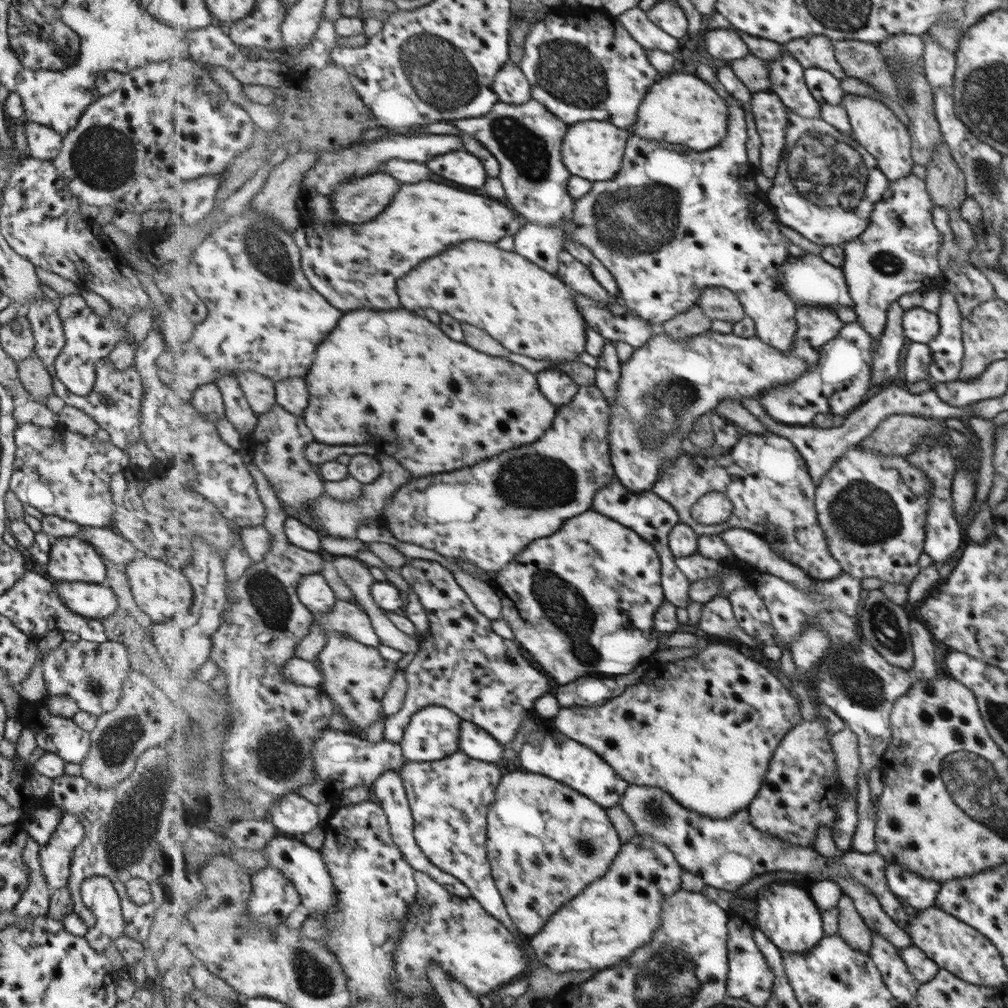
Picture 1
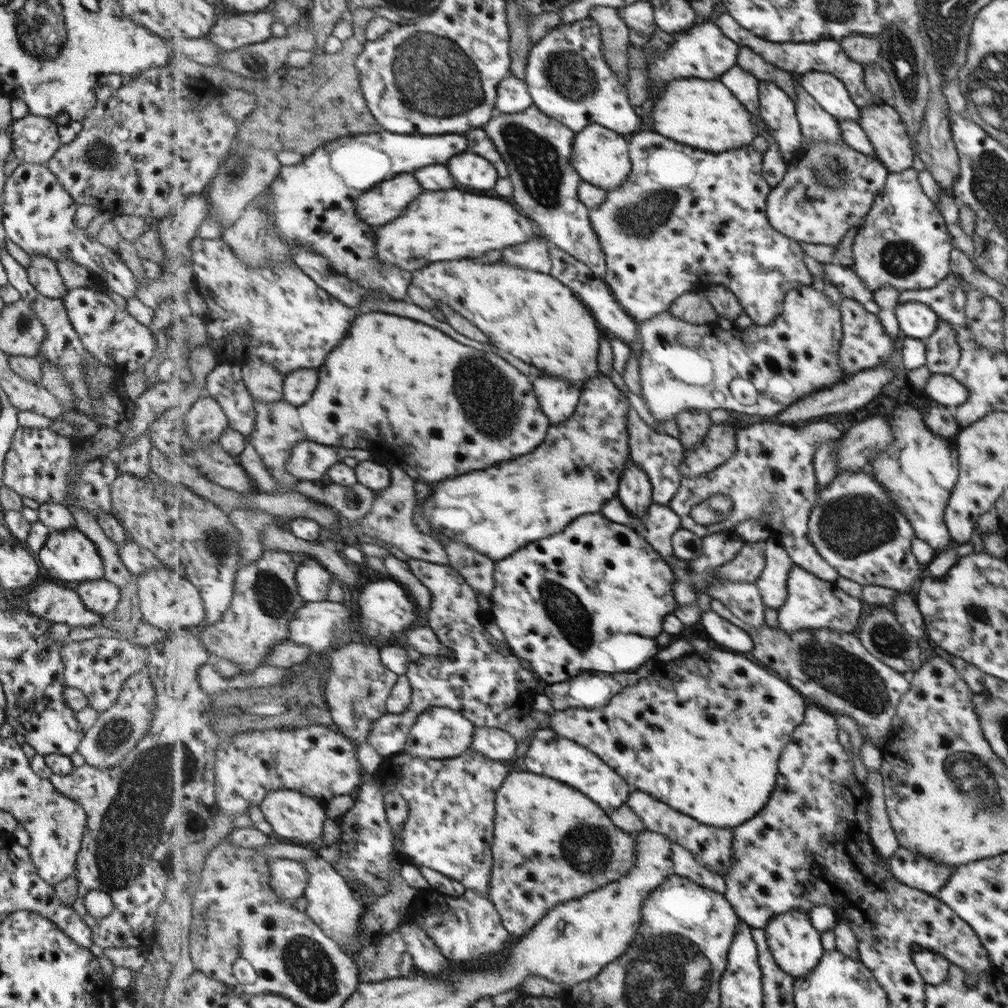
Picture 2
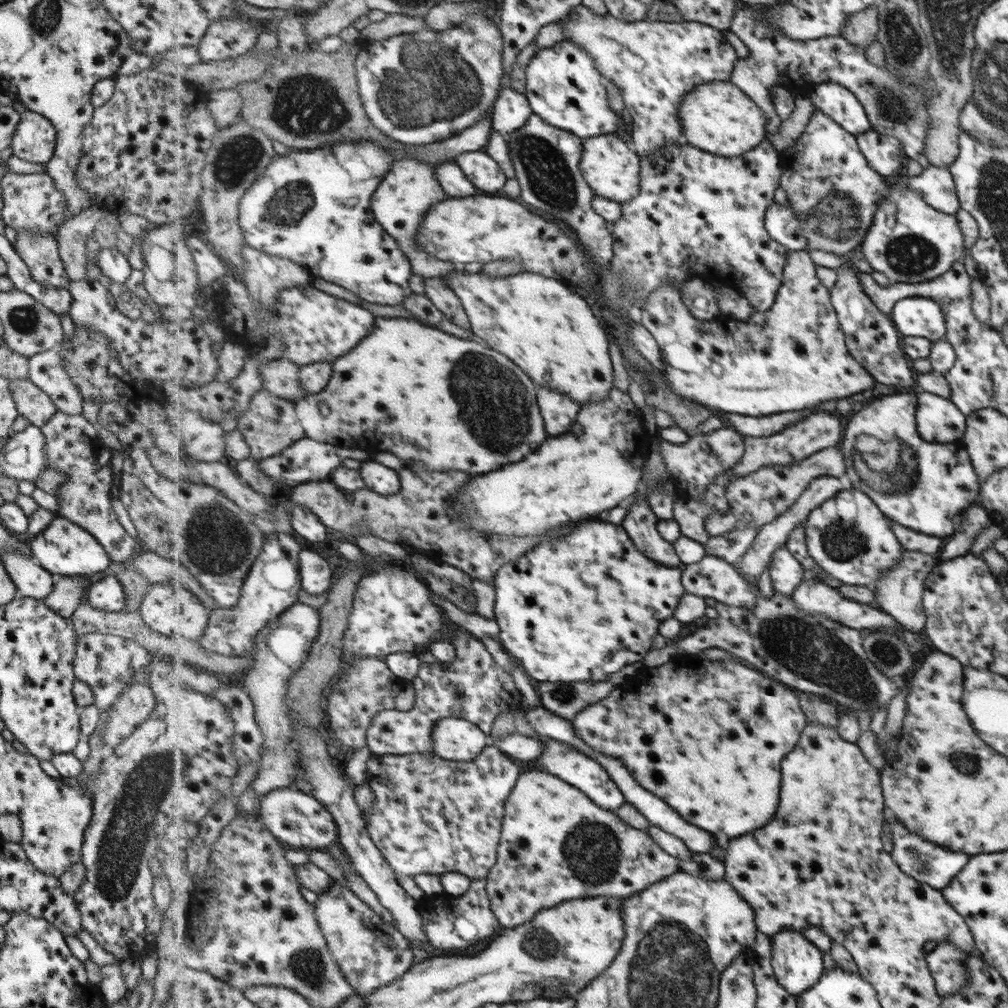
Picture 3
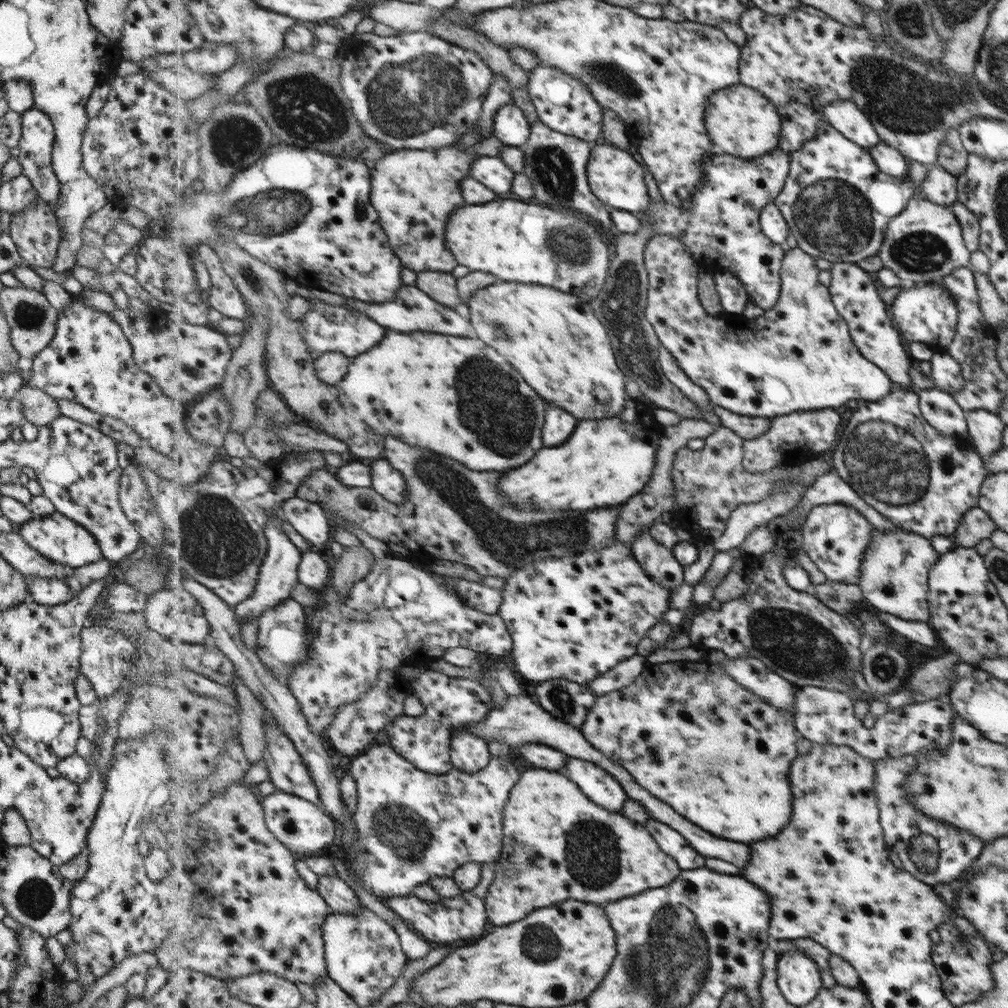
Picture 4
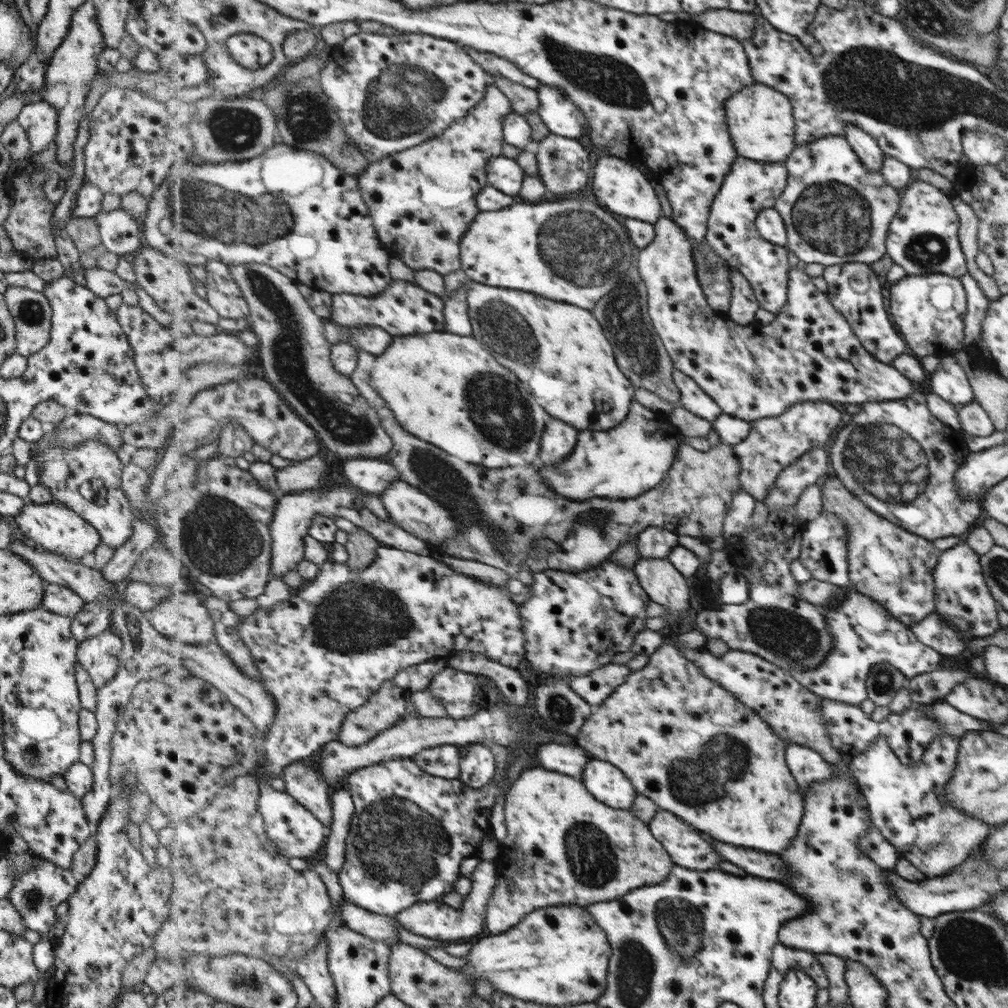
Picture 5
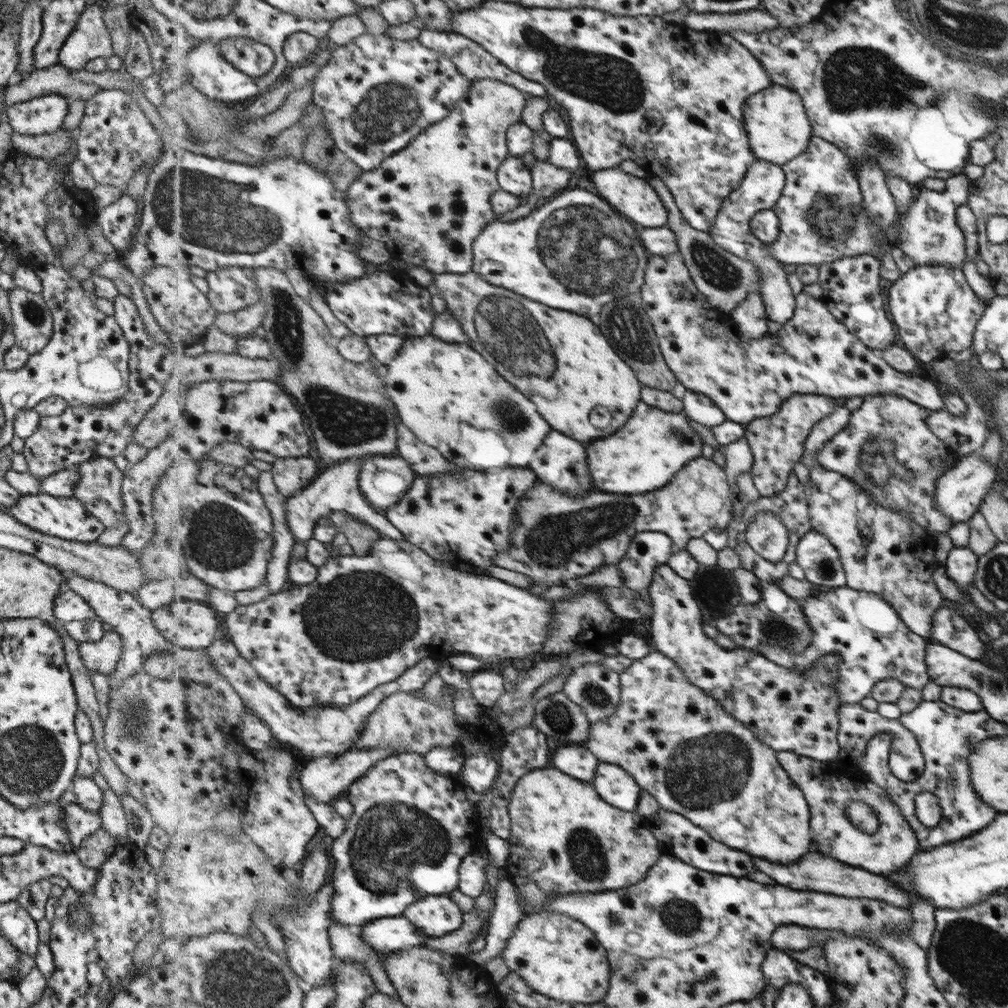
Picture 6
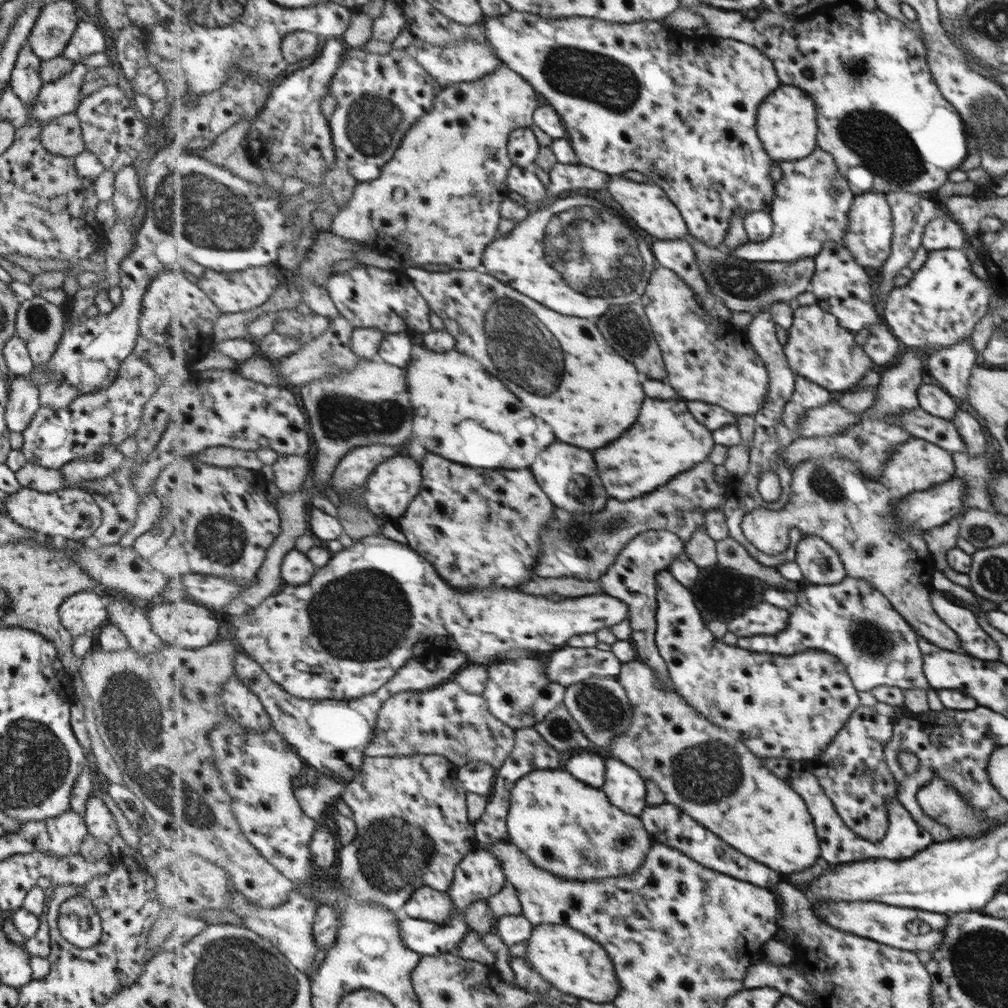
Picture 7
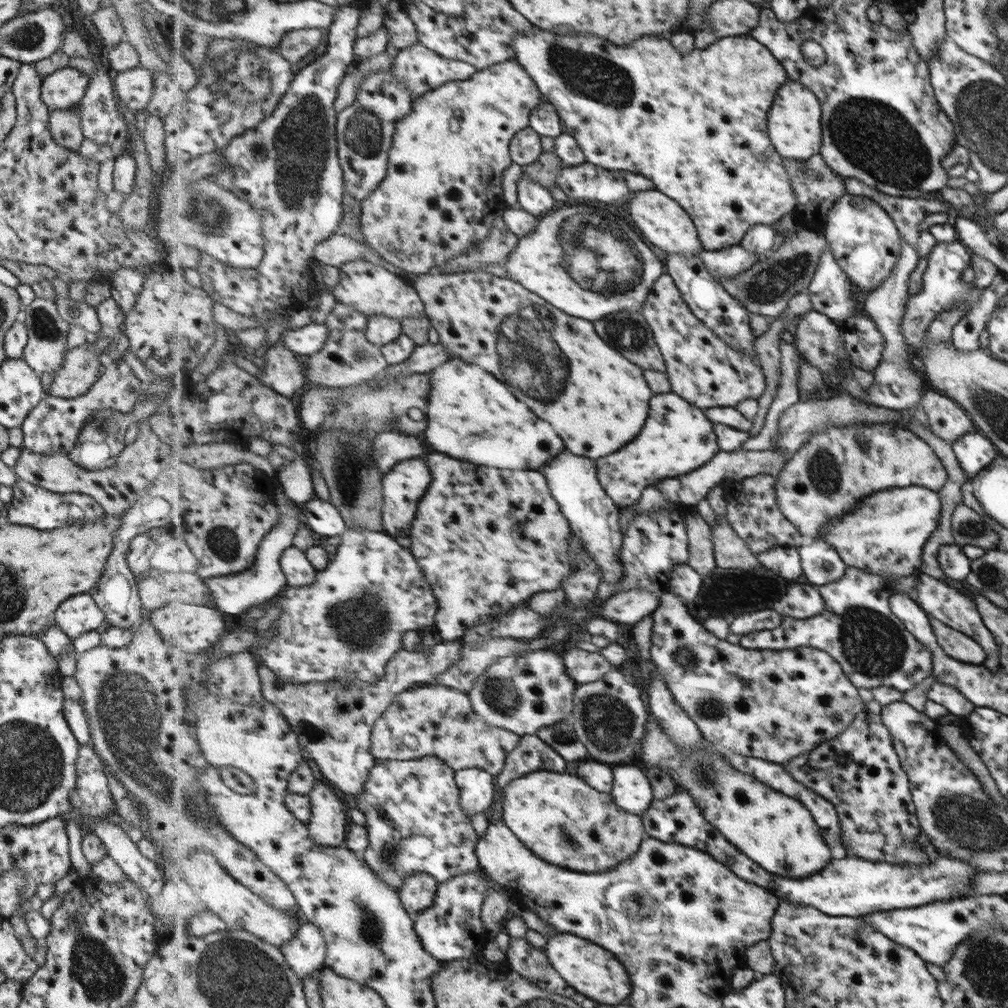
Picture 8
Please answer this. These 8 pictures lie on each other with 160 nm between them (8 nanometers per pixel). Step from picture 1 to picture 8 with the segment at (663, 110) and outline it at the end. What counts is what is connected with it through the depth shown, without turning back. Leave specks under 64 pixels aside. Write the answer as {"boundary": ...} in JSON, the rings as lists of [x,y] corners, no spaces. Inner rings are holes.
{"boundary":[[[788,79],[777,93],[772,110],[768,116],[769,134],[777,152],[784,159],[809,161],[821,154],[824,147],[822,131],[823,108],[821,101],[811,89],[795,80]]]}

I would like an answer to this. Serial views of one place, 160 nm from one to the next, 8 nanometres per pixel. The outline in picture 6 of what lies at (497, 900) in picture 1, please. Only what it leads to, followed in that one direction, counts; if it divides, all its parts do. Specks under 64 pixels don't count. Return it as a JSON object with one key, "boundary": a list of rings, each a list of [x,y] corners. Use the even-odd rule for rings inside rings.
{"boundary":[[[405,751],[389,758],[379,759],[361,778],[349,788],[348,799],[354,806],[353,816],[348,820],[348,827],[343,836],[333,840],[331,849],[332,858],[335,860],[332,869],[332,919],[333,922],[358,928],[378,918],[403,915],[408,906],[416,900],[426,896],[449,895],[460,888],[460,866],[464,858],[483,843],[485,819],[481,818],[477,806],[474,806],[467,796],[467,784],[460,782],[456,776],[442,775],[435,772],[426,761],[424,755],[418,752]]]}

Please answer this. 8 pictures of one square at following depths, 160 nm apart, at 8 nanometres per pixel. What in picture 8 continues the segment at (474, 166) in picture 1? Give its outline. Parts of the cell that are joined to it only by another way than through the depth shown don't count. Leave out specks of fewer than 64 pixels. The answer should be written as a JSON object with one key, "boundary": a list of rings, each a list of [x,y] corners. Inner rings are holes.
{"boundary":[[[524,173],[517,182],[518,201],[517,206],[534,214],[543,217],[555,208],[555,198],[543,184],[528,178]]]}

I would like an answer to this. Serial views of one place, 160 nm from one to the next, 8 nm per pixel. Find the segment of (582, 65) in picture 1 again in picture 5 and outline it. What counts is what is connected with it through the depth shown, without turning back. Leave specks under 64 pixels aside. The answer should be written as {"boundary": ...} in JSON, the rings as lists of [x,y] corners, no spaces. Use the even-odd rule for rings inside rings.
{"boundary":[[[541,84],[537,90],[541,102],[538,113],[553,134],[572,139],[588,136],[588,118],[573,100],[557,87]]]}

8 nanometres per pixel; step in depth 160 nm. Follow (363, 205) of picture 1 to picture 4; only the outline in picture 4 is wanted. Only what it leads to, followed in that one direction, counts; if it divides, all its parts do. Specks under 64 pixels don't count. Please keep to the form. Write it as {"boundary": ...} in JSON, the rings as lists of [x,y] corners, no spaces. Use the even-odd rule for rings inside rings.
{"boundary":[[[475,129],[465,133],[457,142],[438,148],[437,150],[401,150],[395,154],[388,154],[385,158],[372,163],[372,203],[380,213],[380,223],[388,234],[393,250],[400,257],[405,267],[415,273],[435,271],[451,273],[455,268],[456,256],[449,250],[446,240],[450,216],[467,204],[464,198],[462,182],[472,174],[471,163],[478,156],[465,152],[470,144],[481,142],[485,135]]]}

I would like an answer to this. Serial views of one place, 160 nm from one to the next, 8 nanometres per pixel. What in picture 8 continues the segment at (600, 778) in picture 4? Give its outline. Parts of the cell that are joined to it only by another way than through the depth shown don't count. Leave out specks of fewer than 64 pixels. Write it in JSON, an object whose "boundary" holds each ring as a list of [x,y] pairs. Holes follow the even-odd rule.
{"boundary":[[[621,764],[613,767],[614,800],[627,812],[642,816],[652,806],[655,792],[647,771],[635,764]]]}

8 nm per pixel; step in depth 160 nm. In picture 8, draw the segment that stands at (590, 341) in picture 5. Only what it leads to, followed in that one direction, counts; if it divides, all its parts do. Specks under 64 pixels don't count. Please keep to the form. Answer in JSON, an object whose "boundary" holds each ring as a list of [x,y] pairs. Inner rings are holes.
{"boundary":[[[483,271],[437,275],[430,272],[416,274],[416,278],[413,278],[413,286],[420,294],[425,304],[426,314],[439,334],[439,342],[449,351],[450,356],[471,364],[478,364],[487,372],[493,373],[495,376],[501,376],[501,381],[509,386],[509,390],[515,394],[515,398],[519,402],[529,404],[529,408],[533,408],[533,412],[537,412],[537,416],[545,416],[545,420],[549,420],[557,428],[557,432],[561,432],[561,438],[565,440],[565,444],[569,444],[569,450],[573,454],[589,456],[589,458],[603,458],[603,456],[609,456],[609,454],[621,450],[625,444],[633,442],[635,436],[641,434],[641,430],[645,426],[645,420],[649,418],[651,398],[655,395],[653,389],[649,386],[648,380],[644,375],[644,368],[641,368],[641,365],[637,366],[631,360],[627,360],[615,348],[611,348],[605,340],[601,340],[601,336],[597,336],[597,332],[595,332],[593,322],[581,320],[581,318],[575,318],[575,316],[569,316],[569,314],[561,312],[559,308],[555,308],[553,304],[541,298],[537,293],[531,292],[531,290],[525,288],[525,285],[522,285],[515,279],[510,279],[509,277],[500,278]]]}

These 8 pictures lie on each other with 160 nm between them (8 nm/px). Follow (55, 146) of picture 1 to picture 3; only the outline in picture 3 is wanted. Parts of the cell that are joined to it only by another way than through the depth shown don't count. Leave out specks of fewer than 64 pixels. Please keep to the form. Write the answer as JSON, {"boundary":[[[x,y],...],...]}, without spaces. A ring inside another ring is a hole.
{"boundary":[[[25,109],[12,134],[12,156],[27,163],[45,165],[52,158],[54,146],[53,125],[44,116]]]}

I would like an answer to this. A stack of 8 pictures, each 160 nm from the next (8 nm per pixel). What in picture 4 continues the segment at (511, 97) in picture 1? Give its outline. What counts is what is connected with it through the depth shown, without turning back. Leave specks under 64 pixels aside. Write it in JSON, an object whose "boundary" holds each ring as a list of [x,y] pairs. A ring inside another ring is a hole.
{"boundary":[[[515,102],[502,106],[495,114],[494,136],[503,145],[524,146],[532,136],[532,122],[525,116],[525,111]]]}

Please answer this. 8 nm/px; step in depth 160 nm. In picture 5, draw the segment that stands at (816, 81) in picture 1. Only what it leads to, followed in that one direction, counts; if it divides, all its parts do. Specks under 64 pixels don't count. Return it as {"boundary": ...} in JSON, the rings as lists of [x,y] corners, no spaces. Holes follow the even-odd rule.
{"boundary":[[[846,124],[844,136],[847,144],[857,155],[859,163],[870,172],[878,172],[883,162],[883,154],[876,140],[869,136],[867,132],[863,132],[860,128]]]}

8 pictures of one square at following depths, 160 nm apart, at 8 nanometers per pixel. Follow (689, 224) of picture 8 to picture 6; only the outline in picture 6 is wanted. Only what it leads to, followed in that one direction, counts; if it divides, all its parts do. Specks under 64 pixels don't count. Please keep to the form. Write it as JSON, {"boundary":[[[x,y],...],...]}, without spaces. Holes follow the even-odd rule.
{"boundary":[[[619,167],[594,171],[593,178],[595,178],[594,186],[599,188],[601,196],[605,196],[605,200],[609,200],[625,216],[629,216],[629,219],[637,224],[637,228],[661,228],[669,224],[669,211],[667,211],[664,200],[648,179],[627,174]]]}

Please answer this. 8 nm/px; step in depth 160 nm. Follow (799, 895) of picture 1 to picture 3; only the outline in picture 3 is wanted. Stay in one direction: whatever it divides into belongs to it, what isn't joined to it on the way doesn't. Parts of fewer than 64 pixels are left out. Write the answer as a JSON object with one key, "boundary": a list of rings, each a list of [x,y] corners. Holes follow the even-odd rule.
{"boundary":[[[784,930],[771,939],[773,941],[772,965],[781,985],[795,996],[803,995],[806,991],[813,989],[824,976],[825,952],[799,930]]]}

